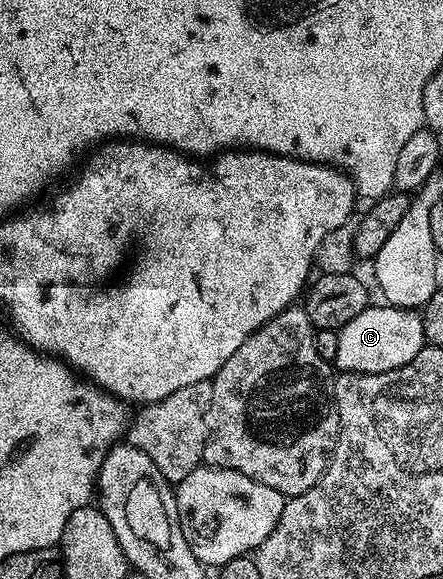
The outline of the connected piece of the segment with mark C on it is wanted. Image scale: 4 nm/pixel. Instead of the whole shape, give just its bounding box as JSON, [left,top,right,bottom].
[336,303,427,373]

